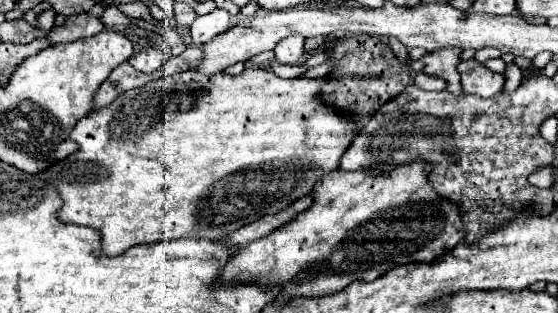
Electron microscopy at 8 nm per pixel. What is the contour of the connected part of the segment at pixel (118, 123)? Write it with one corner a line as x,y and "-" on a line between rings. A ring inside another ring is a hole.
250,67
244,69
240,75
228,75
228,73
216,73
216,75
200,75
194,73
186,85
176,83
172,79
152,79
150,83
130,89
124,95
120,95
114,103
108,107
102,107
94,113
88,113
84,119
80,119
72,131
72,139
80,145
80,149
70,155
68,159
52,165
48,171
44,171
40,177
44,181
50,181
58,185
58,191
62,195
62,209
60,209
60,219
64,223
74,223
74,225
86,225
102,233
102,251
106,255
120,255
126,249
134,245
144,245
144,243
156,243
156,241
170,241
170,239
180,239
180,237
204,237
204,239
222,239
224,235
258,221
264,215
278,213
298,201
300,197
312,193
314,185
328,175
330,171
338,169
340,157
344,151
350,147
354,137
362,131
360,121
352,117
352,113
346,113
338,107
322,103
322,89
330,81
330,77
318,77
318,79
306,79
306,77
296,77
296,79
280,79
268,69
260,67

